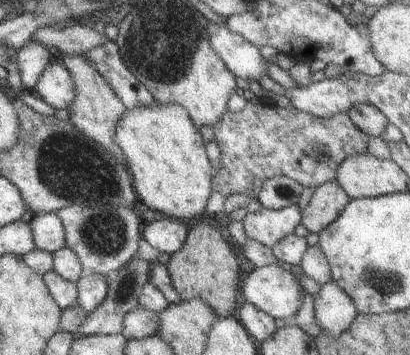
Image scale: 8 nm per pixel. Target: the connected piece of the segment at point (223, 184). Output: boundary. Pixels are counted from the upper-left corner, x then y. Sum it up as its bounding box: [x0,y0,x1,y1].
[211,99,371,198]

